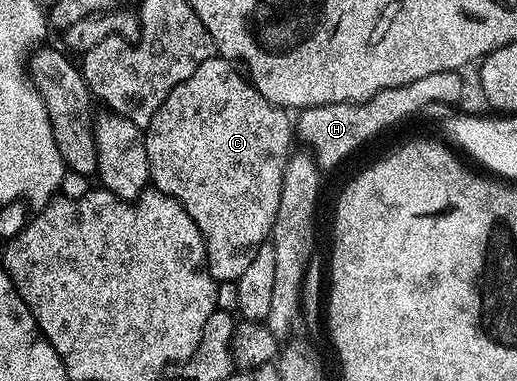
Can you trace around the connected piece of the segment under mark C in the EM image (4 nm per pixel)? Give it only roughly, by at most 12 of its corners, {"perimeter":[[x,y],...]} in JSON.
{"perimeter":[[230,60],[144,128],[218,284],[272,236],[295,139]]}

